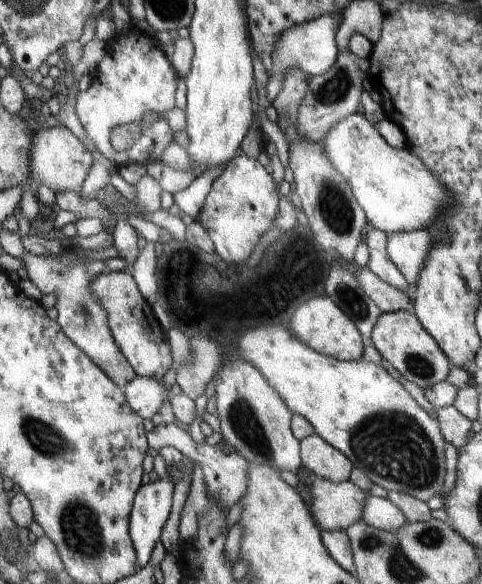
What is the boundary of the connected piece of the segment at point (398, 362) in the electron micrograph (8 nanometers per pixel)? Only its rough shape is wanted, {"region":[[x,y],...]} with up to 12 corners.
{"region":[[381,313],[368,342],[421,389],[452,366],[415,313]]}

